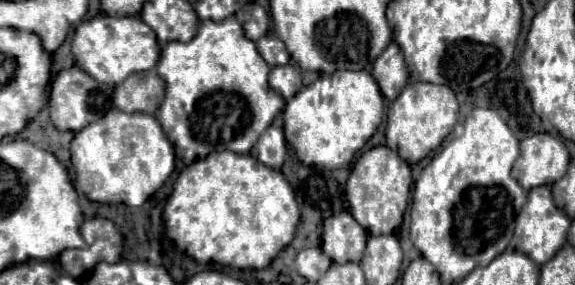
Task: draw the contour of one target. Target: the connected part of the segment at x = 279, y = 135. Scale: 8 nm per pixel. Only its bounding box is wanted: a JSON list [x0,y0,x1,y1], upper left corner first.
[250,119,286,169]

